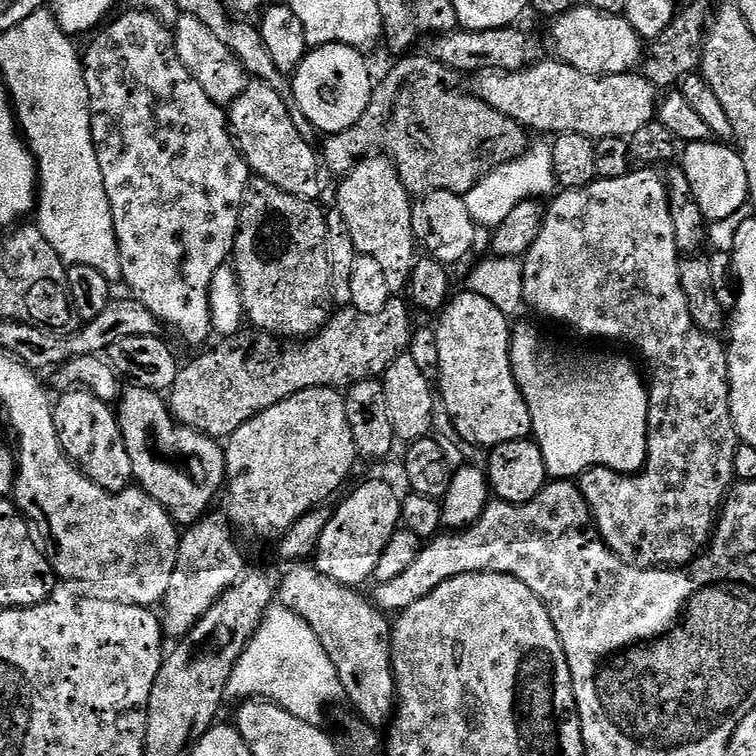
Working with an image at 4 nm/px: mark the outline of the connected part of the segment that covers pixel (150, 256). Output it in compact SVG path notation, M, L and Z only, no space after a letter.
M128 10L125 16L117 18L113 24L105 23L91 37L88 49L83 49L84 77L86 90L90 94L90 110L92 111L92 137L98 154L98 166L102 169L102 182L106 186L106 198L110 198L110 214L114 218L114 230L118 238L118 250L122 262L122 280L128 283L131 299L142 302L150 314L154 314L161 325L173 328L188 344L209 343L208 336L213 335L212 315L210 314L210 286L214 274L226 263L229 263L236 246L236 235L240 225L240 207L244 205L244 195L248 189L250 169L244 161L236 141L232 138L232 129L225 109L215 104L194 82L190 70L182 66L182 58L176 53L176 38L171 27L164 24L155 12Z

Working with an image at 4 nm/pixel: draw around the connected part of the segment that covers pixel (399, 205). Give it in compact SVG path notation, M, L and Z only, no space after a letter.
M379 154L357 161L342 179L336 208L348 225L357 253L370 256L381 265L392 294L405 291L416 261L411 193L406 191L391 160Z

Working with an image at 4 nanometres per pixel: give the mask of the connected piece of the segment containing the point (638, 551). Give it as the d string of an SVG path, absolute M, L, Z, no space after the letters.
M690 408L684 412L654 410L654 418L648 418L648 463L639 474L621 474L609 468L590 468L578 480L580 493L586 498L592 517L596 520L596 529L608 543L608 549L618 554L627 564L639 568L683 567L692 563L709 547L712 533L716 531L720 509L737 479L735 454L741 443L732 416L726 416L724 408Z

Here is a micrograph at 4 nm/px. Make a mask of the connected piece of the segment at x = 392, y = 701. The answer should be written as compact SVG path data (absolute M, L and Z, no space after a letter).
M300 562L288 572L288 576L280 576L278 580L278 600L285 608L289 608L292 612L297 612L314 630L314 634L318 634L318 642L322 642L322 650L326 650L326 654L330 654L330 662L334 662L334 670L338 670L338 678L340 684L344 687L344 696L353 704L355 715L366 721L368 725L377 730L384 730L389 727L390 721L396 711L396 679L394 678L394 670L392 669L392 630L394 627L393 621L389 619L384 612L376 607L371 599L366 595L363 596L363 591L357 590L355 587L338 582L334 578L330 578L326 574L322 574L316 569L315 563Z

